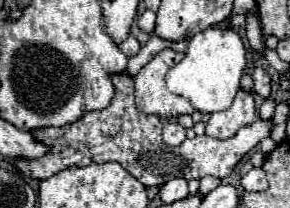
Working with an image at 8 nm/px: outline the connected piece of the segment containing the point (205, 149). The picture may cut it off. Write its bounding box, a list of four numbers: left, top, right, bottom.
[16,74,274,186]

